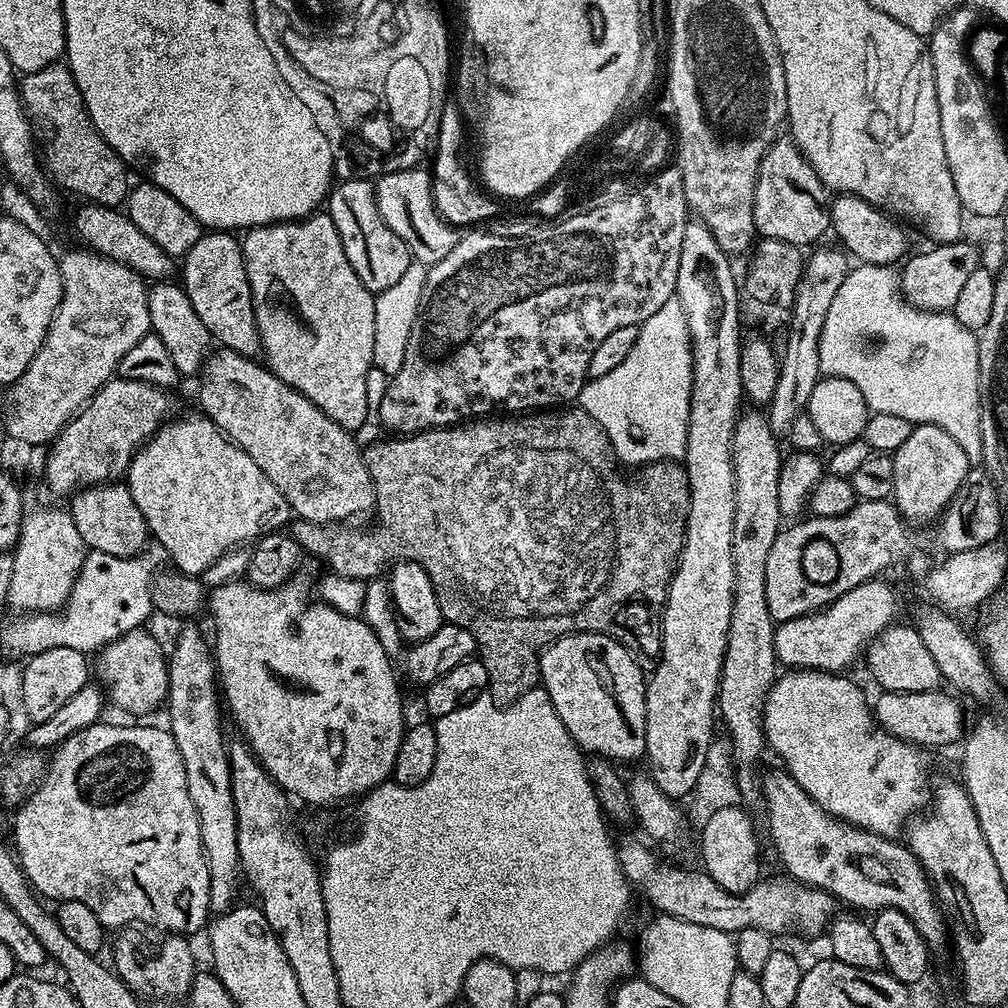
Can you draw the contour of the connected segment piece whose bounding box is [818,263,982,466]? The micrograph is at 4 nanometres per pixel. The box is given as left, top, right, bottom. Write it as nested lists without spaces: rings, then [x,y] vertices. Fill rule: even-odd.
[[[857,263],[844,277],[842,286],[838,286],[838,294],[834,294],[834,302],[830,302],[830,311],[826,313],[826,320],[822,326],[822,334],[818,342],[818,362],[820,363],[820,371],[824,376],[837,376],[854,382],[854,386],[858,386],[858,390],[862,392],[862,398],[868,403],[869,413],[899,414],[901,418],[906,418],[914,426],[936,424],[942,430],[946,430],[946,434],[950,434],[950,438],[954,438],[954,442],[958,442],[958,446],[962,446],[969,465],[976,466],[982,461],[980,367],[978,366],[977,339],[977,333],[962,326],[962,322],[953,318],[951,311],[927,312],[921,308],[915,308],[911,302],[904,299],[904,294],[900,290],[900,277],[889,265]]]

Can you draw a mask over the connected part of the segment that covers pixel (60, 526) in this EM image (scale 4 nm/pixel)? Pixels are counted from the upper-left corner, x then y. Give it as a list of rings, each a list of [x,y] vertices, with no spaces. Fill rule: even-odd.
[[[32,508],[24,513],[21,522],[20,537],[17,538],[12,558],[12,577],[8,591],[8,603],[20,614],[37,612],[55,612],[63,609],[68,602],[68,595],[82,570],[82,562],[86,555],[86,545],[82,542],[82,534],[78,534],[78,526],[74,526],[71,511],[60,508]]]

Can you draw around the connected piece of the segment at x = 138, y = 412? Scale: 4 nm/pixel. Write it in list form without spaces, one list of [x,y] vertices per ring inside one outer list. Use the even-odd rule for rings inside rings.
[[[119,378],[106,381],[48,448],[43,479],[49,493],[68,498],[85,488],[119,481],[136,451],[173,415],[168,396],[171,395],[165,389],[144,382]]]

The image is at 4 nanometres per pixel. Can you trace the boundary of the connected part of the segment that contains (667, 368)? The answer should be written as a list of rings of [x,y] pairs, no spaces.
[[[673,298],[658,310],[658,314],[650,314],[645,324],[639,325],[638,342],[634,342],[634,350],[622,362],[622,366],[614,366],[610,374],[602,374],[597,380],[589,379],[580,392],[578,407],[606,434],[612,443],[615,459],[621,465],[636,464],[643,466],[659,460],[680,462],[684,459],[686,450],[686,434],[688,433],[688,394],[692,383],[690,371],[690,341],[688,338],[688,323],[679,299]]]

